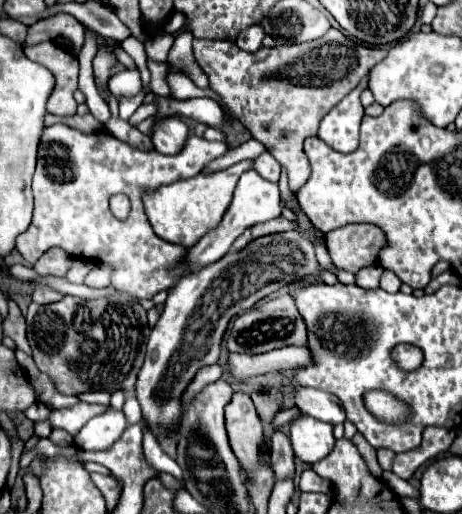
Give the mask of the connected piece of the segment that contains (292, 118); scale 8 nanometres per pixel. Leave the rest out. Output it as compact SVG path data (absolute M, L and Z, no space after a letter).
M335 28L313 42L261 48L257 52L245 52L237 44L221 40L193 40L193 50L199 66L211 78L211 90L219 94L229 114L273 152L286 169L293 192L311 174L303 154L303 140L315 136L325 112L341 102L369 74L373 64L387 56L387 50L369 48Z

